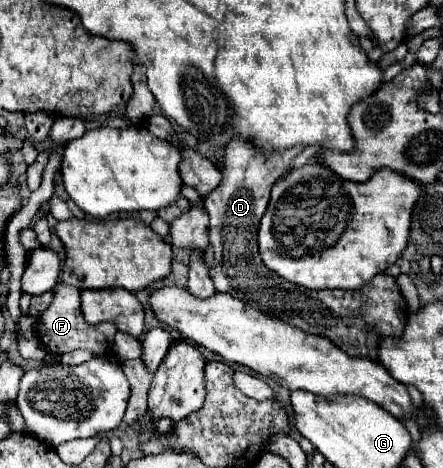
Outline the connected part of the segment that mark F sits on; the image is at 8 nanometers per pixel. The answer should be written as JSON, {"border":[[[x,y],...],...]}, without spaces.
{"border":[[[58,284],[58,290],[54,294],[52,304],[48,306],[48,310],[40,316],[40,322],[36,324],[36,332],[38,332],[40,342],[46,346],[46,350],[50,354],[54,354],[54,356],[64,354],[64,352],[72,352],[72,350],[78,350],[78,348],[90,350],[92,354],[100,356],[108,348],[112,348],[116,328],[110,322],[102,322],[102,324],[96,324],[96,326],[86,324],[84,318],[82,318],[82,310],[80,310],[78,288],[72,288],[72,286],[66,286],[66,284]]]}

